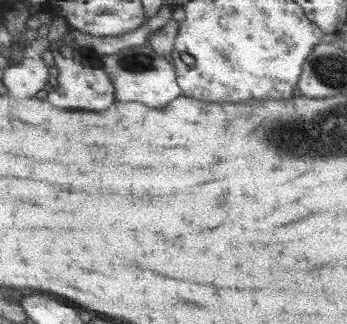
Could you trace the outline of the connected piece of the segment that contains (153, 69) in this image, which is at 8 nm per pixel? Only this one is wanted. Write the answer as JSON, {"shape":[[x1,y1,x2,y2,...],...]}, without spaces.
{"shape":[[149,44,122,49,115,55,107,55,103,63,105,70,112,75,113,82,116,83,117,95,121,101,141,101,151,107,163,109,184,95,176,64,169,63,164,55,159,54]]}

